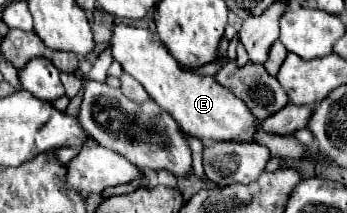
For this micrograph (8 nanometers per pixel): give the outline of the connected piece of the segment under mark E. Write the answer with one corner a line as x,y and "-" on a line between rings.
115,23
113,27
113,37
111,37
111,49
115,61
123,65
123,69
133,75
149,93
149,97
171,117
179,123
179,127
201,141
253,141
253,143
263,143
271,149
273,157
281,159
297,159
303,155
313,155
321,157
317,151
307,149
301,145
293,135
279,137
279,135
269,135
269,133
257,133
255,131
255,117
249,113
247,105
235,97
227,87
219,85
213,77
201,77
189,71
183,71
173,55
165,49
165,45
155,39
147,29
139,27
129,27
125,23

